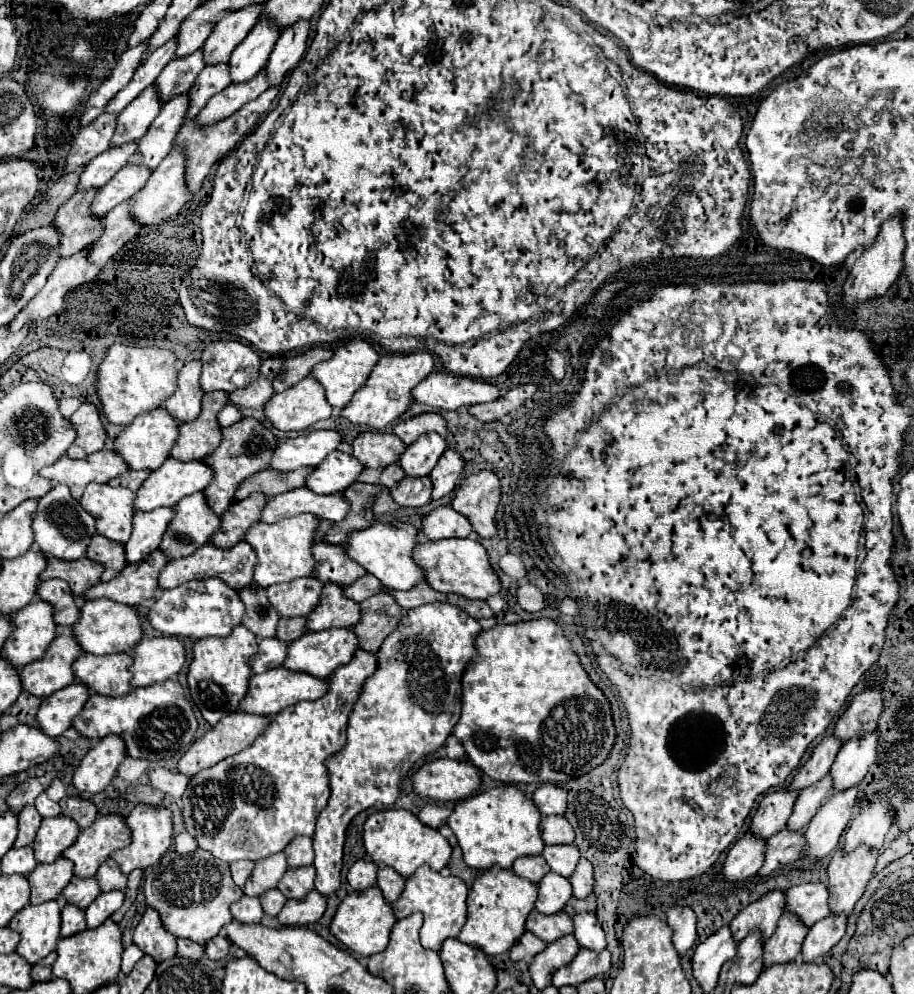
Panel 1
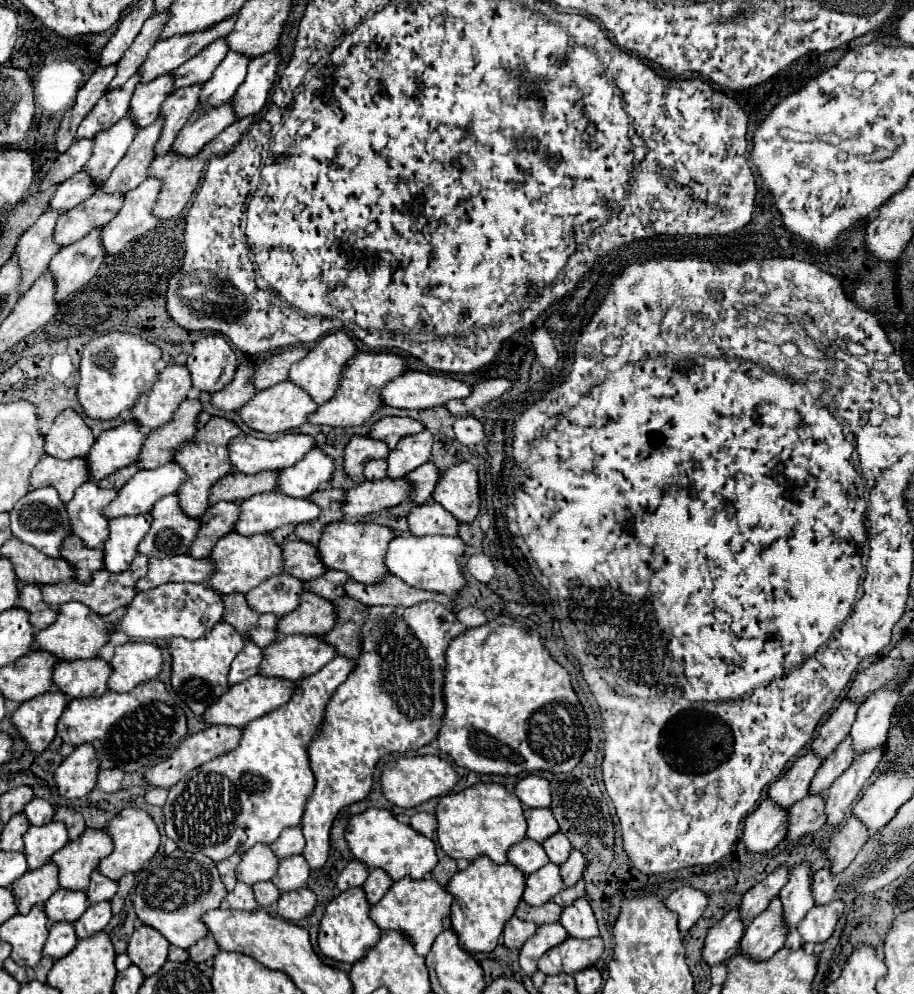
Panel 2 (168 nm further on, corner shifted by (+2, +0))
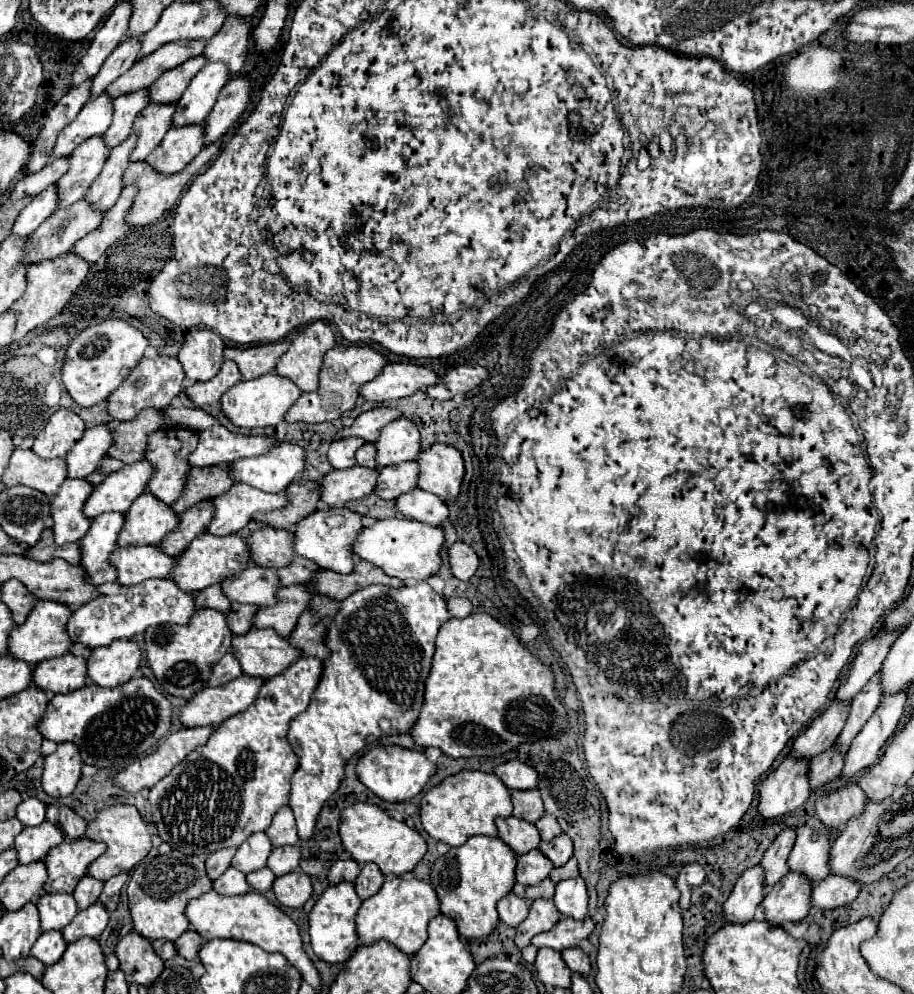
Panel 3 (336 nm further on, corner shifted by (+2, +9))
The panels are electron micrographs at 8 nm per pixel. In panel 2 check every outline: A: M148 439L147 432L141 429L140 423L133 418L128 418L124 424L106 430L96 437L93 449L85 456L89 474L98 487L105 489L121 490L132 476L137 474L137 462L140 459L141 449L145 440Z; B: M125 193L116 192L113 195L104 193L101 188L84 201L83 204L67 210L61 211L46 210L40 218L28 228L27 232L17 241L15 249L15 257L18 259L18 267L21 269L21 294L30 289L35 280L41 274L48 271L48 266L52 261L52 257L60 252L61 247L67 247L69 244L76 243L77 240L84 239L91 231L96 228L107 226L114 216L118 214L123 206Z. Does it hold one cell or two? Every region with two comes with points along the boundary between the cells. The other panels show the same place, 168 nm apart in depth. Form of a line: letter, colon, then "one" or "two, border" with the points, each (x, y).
A: two, border (136, 464), (130, 463), (124, 467), (119, 467), (112, 473), (95, 481)
B: two, border (63, 213), (56, 221), (52, 233), (52, 237), (61, 246)

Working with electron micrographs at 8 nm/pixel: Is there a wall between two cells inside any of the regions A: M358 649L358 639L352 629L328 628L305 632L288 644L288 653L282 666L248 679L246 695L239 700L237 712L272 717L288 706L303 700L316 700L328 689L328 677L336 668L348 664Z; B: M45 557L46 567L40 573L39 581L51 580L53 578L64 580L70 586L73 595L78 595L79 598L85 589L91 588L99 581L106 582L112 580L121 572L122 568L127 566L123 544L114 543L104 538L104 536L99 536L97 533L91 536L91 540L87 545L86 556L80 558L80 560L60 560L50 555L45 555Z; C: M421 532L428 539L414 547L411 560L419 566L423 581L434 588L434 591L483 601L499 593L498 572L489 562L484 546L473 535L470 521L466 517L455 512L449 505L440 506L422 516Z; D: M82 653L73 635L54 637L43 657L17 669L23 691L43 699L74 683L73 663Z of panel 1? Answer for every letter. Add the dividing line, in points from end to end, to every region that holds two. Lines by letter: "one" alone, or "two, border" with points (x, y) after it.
A: two, border (282, 667), (293, 671), (304, 671), (316, 677), (326, 679)
B: two, border (85, 557), (92, 559), (102, 567), (99, 576), (101, 580)
C: two, border (472, 535), (463, 538), (448, 537), (441, 540), (427, 540)
D: one

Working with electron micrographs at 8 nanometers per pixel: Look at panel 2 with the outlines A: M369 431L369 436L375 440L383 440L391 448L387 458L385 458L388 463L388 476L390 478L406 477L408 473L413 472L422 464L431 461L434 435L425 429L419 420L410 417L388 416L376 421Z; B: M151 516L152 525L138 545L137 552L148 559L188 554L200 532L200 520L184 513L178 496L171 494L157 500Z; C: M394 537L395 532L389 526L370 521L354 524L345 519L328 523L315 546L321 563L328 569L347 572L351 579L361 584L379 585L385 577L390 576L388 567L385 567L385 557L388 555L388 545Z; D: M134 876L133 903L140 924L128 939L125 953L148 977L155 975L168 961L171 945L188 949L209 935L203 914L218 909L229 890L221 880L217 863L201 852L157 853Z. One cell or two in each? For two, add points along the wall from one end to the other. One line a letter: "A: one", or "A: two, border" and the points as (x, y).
A: two, border (425, 429), (418, 433), (406, 435), (391, 449)
B: one
C: one
D: two, border (140, 924), (146, 923), (154, 928), (170, 945)

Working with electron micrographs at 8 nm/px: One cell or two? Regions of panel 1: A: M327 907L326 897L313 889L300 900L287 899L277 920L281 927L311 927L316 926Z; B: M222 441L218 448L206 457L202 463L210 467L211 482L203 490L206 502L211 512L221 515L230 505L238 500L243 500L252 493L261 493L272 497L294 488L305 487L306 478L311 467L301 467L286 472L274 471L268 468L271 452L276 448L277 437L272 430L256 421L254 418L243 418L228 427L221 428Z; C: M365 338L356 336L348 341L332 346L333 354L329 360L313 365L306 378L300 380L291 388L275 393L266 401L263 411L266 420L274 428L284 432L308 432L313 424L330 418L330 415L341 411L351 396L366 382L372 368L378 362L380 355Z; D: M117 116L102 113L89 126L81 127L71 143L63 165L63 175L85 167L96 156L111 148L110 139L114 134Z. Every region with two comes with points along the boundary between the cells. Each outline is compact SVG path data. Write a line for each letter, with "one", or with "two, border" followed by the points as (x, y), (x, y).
A: one
B: two, border (267, 468), (255, 471), (247, 476), (233, 492), (235, 500)
C: two, border (309, 375), (320, 384), (326, 402), (335, 410)
D: one

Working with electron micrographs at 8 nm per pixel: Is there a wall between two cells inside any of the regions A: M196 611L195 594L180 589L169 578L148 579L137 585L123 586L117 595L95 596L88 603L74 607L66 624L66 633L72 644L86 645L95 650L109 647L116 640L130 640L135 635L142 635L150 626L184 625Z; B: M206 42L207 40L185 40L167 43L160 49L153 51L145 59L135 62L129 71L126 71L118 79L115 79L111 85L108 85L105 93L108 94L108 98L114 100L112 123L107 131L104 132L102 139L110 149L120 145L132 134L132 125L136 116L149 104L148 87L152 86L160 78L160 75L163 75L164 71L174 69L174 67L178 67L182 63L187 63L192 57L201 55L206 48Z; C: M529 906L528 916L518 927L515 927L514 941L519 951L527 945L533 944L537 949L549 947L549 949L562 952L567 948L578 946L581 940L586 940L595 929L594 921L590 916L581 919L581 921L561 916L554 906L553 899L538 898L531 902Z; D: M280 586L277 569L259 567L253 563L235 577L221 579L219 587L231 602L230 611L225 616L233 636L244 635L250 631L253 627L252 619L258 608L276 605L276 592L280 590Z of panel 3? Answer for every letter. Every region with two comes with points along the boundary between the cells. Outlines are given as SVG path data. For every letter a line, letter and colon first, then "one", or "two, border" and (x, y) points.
A: one
B: two, border (147, 90), (139, 89), (122, 94), (114, 100)
C: two, border (561, 916), (550, 929), (539, 932), (530, 941), (531, 943)
D: two, border (231, 602), (250, 603), (258, 607)

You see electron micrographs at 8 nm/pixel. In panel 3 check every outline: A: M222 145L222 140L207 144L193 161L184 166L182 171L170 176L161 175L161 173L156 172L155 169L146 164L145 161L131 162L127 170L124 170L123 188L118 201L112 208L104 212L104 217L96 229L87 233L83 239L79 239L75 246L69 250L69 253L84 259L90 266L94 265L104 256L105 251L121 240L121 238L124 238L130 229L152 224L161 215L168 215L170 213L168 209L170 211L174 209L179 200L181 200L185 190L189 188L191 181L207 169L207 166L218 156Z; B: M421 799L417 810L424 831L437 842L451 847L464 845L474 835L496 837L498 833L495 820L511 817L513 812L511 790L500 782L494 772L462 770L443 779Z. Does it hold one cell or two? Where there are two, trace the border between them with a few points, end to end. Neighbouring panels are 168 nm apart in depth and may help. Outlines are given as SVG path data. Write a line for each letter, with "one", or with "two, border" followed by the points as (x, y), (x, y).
A: two, border (123, 187), (131, 183), (136, 188), (135, 197), (124, 215), (124, 220), (129, 229)
B: one

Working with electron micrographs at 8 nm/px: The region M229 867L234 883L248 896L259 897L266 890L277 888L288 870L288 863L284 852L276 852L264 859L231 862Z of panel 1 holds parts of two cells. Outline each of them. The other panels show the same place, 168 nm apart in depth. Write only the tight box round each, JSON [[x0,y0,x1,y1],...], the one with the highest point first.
[[243,852,288,897],[229,859,255,889]]

